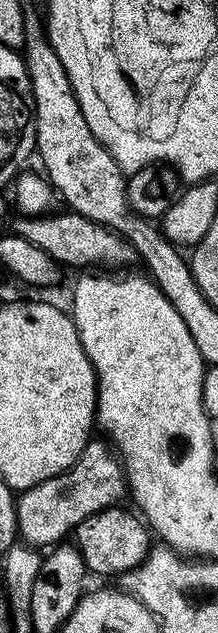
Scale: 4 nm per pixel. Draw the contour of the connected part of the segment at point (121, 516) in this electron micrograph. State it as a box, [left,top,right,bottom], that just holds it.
[73,508,153,576]

